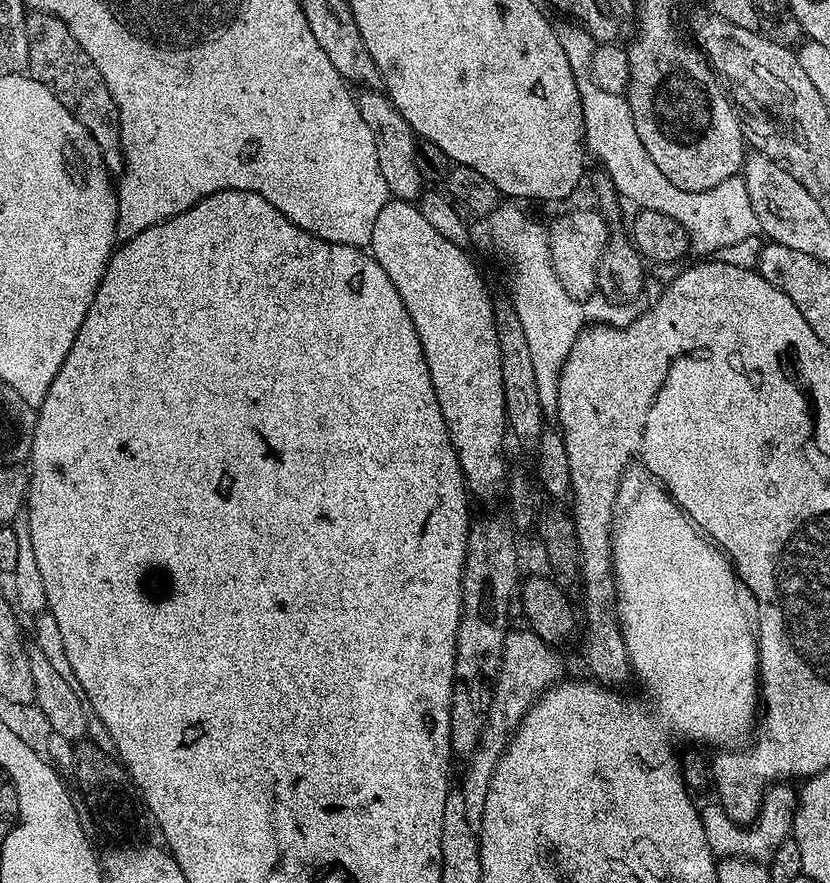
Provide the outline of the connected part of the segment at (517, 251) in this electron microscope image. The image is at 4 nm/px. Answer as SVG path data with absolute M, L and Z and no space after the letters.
M500 202L490 213L492 220L492 240L500 247L500 252L512 263L512 293L519 300L517 308L520 319L526 322L528 343L532 354L529 356L531 383L539 407L552 410L556 407L556 395L559 382L556 380L556 368L560 368L560 356L568 352L568 347L581 333L578 318L562 317L557 300L565 297L560 287L560 279L552 265L552 255L548 249L548 234L545 225L531 220L516 202Z

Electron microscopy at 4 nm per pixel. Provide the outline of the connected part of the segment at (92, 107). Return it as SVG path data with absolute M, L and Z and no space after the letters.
M29 11L26 16L26 34L28 35L27 75L42 82L42 86L51 90L58 98L58 102L62 102L62 106L66 106L66 110L70 110L70 114L74 114L74 118L78 118L78 122L82 122L82 126L90 130L94 142L98 142L109 173L119 173L122 168L120 115L102 74L98 74L98 66L94 66L86 50L82 50L74 34L70 34L66 22L50 12Z

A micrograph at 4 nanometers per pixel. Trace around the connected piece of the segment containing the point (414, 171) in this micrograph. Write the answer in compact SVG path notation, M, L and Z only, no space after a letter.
M364 90L361 93L357 95L359 113L366 121L368 132L372 133L376 139L378 166L382 170L382 178L386 178L389 193L397 200L419 201L426 185L424 185L423 178L420 177L420 168L416 165L417 137L406 122L406 118L402 118L402 114L398 114L398 110L387 95L378 90Z

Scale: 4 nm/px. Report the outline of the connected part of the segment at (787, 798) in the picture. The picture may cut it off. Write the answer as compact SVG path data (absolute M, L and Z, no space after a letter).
M777 782L764 793L760 814L751 826L741 826L724 813L719 802L712 802L699 809L700 821L704 824L704 842L710 846L712 855L717 858L740 857L743 860L767 862L772 859L774 850L782 846L784 840L792 836L792 819L796 817L798 792L788 782Z

